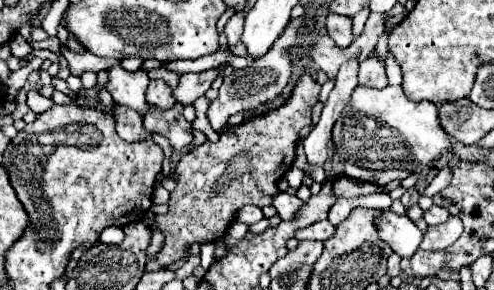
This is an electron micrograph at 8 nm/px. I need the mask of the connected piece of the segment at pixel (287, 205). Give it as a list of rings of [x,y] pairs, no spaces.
[[[279,193],[273,197],[273,205],[279,213],[279,217],[283,221],[291,221],[291,217],[295,217],[295,213],[299,213],[299,209],[305,205],[297,195],[289,195],[289,193]]]

